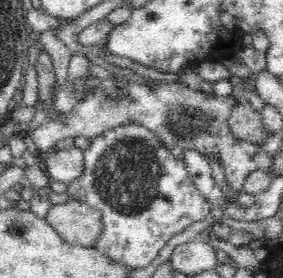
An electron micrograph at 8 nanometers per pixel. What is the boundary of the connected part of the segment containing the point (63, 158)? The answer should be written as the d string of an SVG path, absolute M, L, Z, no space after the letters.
M70 147L58 152L47 152L41 158L47 176L52 176L58 182L66 185L76 182L85 169L85 155L80 148Z

